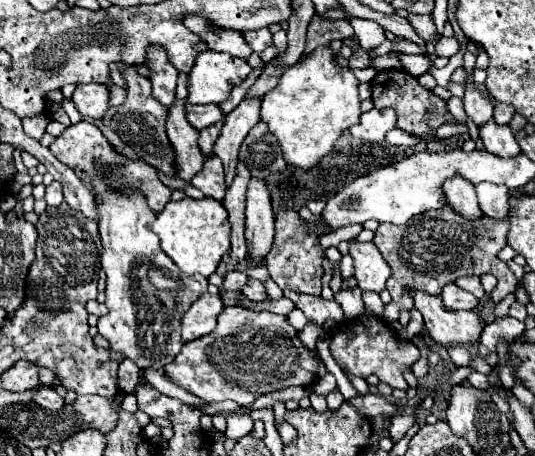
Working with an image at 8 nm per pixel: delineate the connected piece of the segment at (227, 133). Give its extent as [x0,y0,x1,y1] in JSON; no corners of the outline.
[214,100,260,188]

